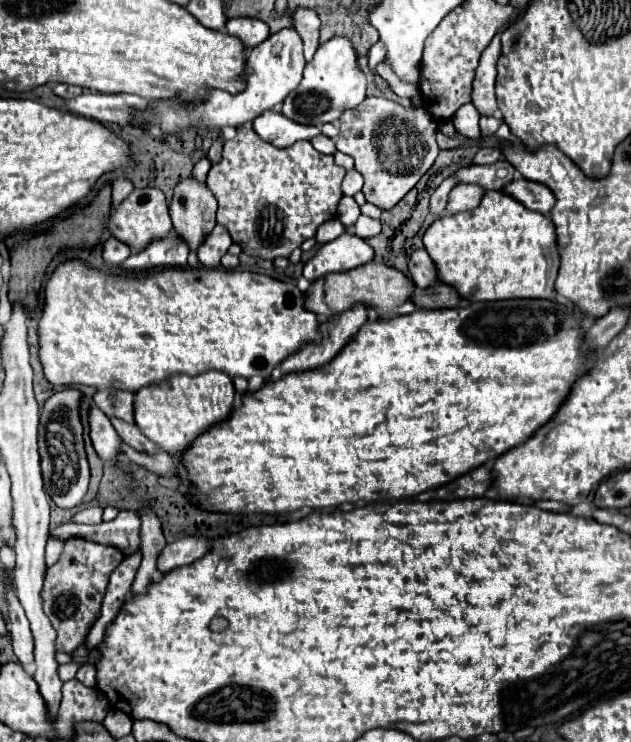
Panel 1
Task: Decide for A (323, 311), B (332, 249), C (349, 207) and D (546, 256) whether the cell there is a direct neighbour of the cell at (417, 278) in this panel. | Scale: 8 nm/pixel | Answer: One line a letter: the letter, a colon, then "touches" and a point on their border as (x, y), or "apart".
A: touches (411, 281)
B: apart
C: apart
D: touches (433, 263)

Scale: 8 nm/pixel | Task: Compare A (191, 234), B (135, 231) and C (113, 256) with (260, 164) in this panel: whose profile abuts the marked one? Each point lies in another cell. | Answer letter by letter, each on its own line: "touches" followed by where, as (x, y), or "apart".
A: touches (215, 198)
B: apart
C: apart

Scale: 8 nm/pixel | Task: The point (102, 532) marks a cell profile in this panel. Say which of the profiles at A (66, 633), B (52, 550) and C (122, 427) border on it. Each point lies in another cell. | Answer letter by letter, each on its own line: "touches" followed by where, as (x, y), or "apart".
A: touches (97, 542)
B: touches (56, 539)
C: apart

